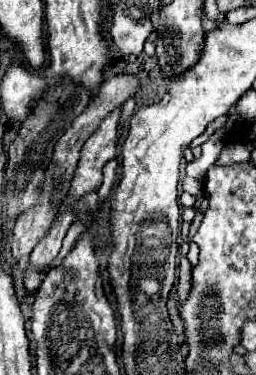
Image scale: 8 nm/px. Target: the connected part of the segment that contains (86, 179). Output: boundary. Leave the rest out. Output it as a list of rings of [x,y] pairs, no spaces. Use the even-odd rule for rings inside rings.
[[[122,107],[114,109],[84,143],[80,161],[78,161],[78,167],[74,171],[74,179],[70,185],[70,195],[76,201],[88,193],[100,189],[102,169],[110,159],[116,157],[116,139],[118,139],[120,117],[122,117]]]

